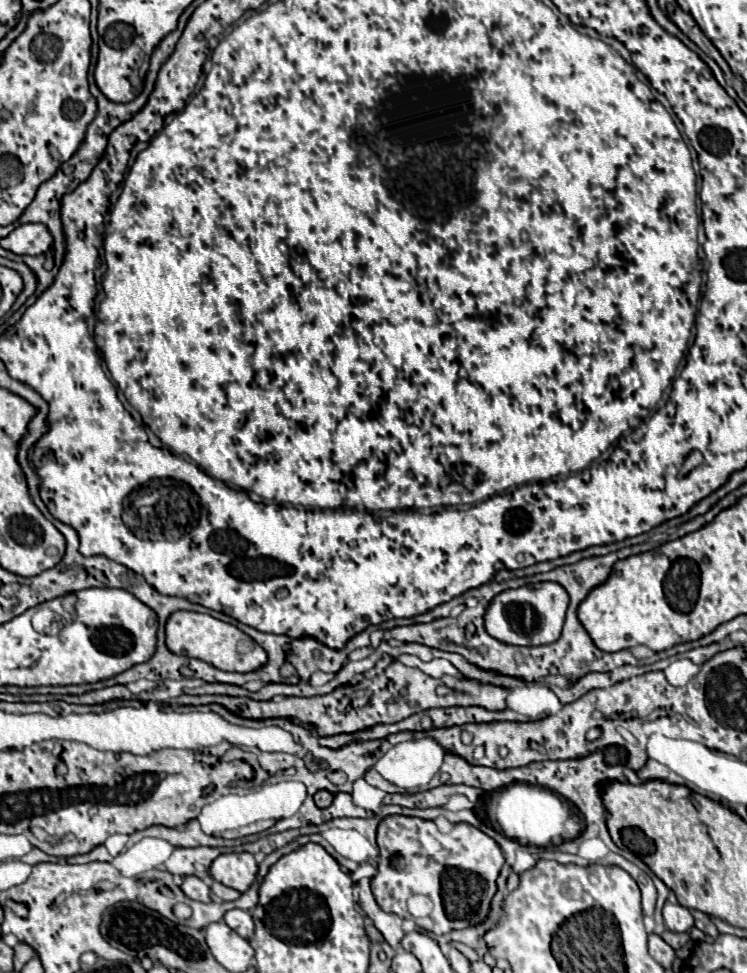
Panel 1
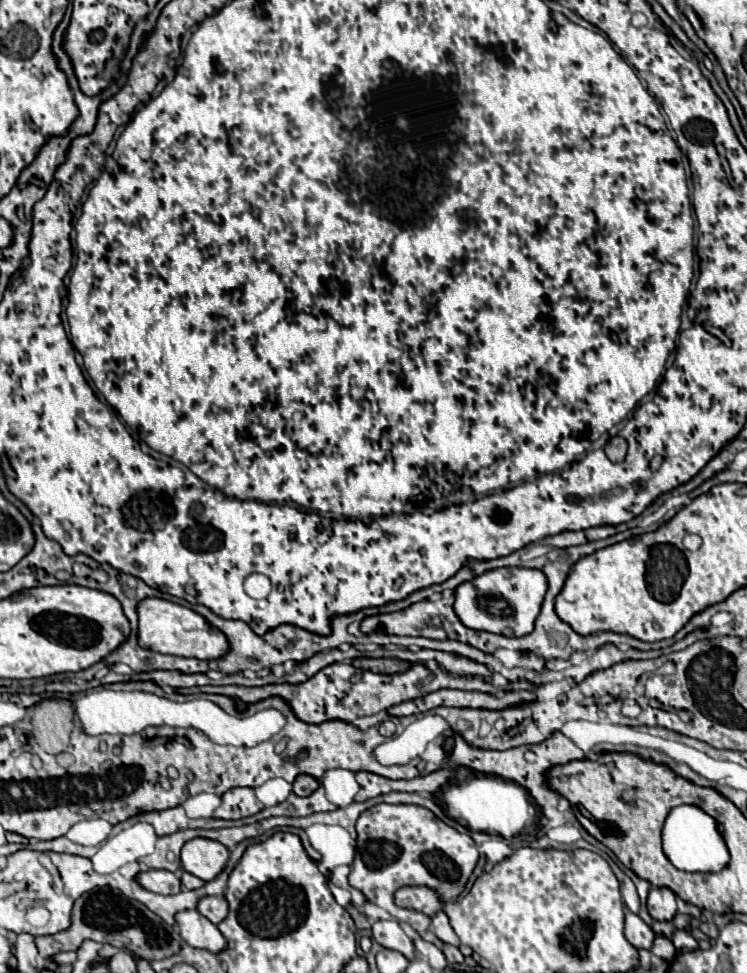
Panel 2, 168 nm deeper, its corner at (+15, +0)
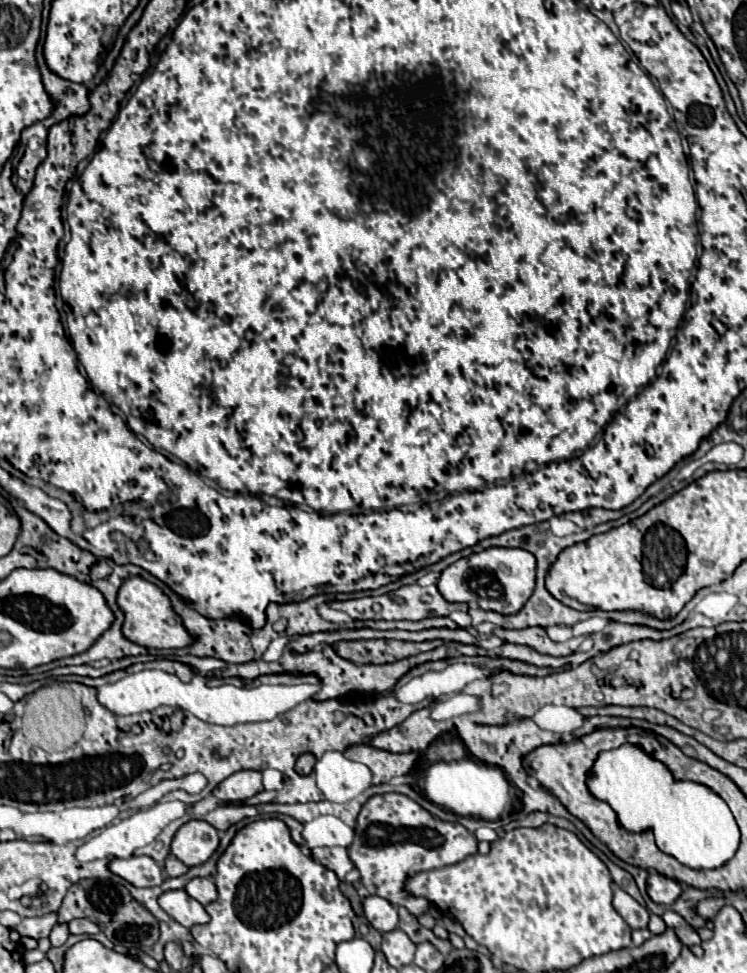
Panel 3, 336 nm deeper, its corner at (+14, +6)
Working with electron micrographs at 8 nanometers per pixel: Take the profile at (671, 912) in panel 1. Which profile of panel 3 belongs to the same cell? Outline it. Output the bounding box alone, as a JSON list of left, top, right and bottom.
[648,872,682,904]

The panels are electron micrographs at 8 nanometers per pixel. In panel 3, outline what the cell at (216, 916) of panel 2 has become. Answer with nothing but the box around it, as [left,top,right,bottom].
[184,878,218,904]

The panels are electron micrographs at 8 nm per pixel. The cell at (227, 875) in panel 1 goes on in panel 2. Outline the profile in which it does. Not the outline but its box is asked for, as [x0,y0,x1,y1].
[181,838,229,882]

